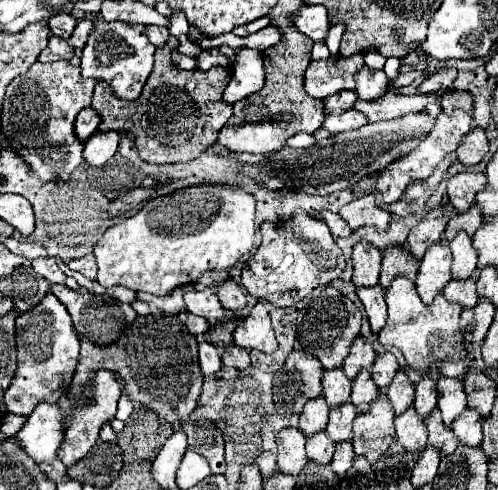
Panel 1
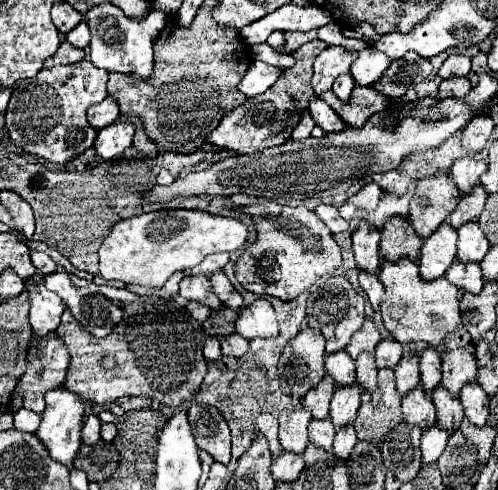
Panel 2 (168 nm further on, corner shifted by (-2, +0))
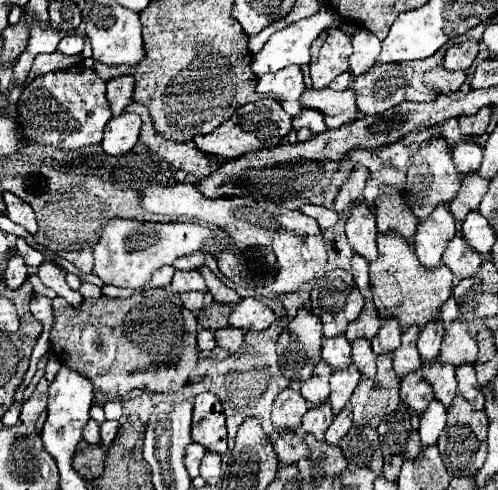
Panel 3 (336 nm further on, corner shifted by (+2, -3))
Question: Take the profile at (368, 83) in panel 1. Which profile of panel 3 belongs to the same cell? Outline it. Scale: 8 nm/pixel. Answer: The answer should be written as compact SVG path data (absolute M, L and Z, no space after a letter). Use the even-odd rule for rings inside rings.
M357 28L353 34L353 54L349 58L349 72L353 76L365 74L377 62L379 52L381 52L379 38L365 28Z

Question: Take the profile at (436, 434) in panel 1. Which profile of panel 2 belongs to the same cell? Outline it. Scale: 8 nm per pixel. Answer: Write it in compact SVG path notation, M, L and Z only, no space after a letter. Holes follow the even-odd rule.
M439 385L433 391L431 399L437 409L437 425L441 425L441 429L449 429L449 433L453 433L453 429L457 429L457 425L461 425L461 421L465 417L459 397L451 395L445 387Z

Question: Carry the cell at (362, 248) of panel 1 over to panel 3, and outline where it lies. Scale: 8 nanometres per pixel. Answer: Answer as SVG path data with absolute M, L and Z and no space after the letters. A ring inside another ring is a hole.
M355 204L347 218L345 230L347 230L347 240L353 246L353 252L373 262L377 258L375 212L365 204Z

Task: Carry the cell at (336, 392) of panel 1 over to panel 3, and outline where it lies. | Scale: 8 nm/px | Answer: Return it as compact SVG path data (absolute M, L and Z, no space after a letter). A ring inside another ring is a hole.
M345 334L323 340L323 360L337 368L347 368L351 364L351 344L345 340Z

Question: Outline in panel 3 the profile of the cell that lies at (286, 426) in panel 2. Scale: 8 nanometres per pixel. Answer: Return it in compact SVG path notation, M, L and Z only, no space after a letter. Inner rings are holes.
M285 388L277 394L275 402L273 402L273 426L281 432L281 430L295 430L297 426L301 426L301 418L303 414L309 410L305 398L301 396L301 392Z

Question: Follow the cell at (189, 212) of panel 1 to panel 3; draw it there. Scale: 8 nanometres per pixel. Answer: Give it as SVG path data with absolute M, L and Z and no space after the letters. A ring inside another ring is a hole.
M113 218L103 226L103 234L93 248L95 252L93 274L97 274L105 284L141 290L155 270L159 270L165 264L173 264L177 258L185 254L201 250L203 244L207 244L211 238L215 240L215 232L199 224L187 222L159 224Z

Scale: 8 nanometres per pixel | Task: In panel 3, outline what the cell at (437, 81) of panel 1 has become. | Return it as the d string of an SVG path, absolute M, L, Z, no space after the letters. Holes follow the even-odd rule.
M465 40L465 42L453 44L453 46L449 46L449 50L445 54L443 66L447 70L467 70L473 64L477 52L479 52L477 40Z

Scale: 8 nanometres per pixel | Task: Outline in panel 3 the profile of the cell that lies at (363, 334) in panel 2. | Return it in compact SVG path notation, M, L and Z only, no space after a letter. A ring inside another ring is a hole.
M365 302L365 308L361 312L361 316L357 316L357 320L353 320L353 324L349 324L345 336L349 342L353 342L359 336L365 336L367 340L371 340L377 330L381 326L381 318L377 316L377 308L373 308L373 302Z

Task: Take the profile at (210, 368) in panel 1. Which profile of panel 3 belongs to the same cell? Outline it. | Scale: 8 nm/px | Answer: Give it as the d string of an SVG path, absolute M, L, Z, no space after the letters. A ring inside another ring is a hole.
M201 328L199 334L197 334L197 344L199 344L201 350L213 350L217 346L215 334L209 332L209 330L205 330L205 328Z

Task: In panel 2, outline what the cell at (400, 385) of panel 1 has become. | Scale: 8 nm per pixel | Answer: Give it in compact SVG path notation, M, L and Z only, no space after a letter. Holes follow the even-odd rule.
M405 345L403 357L395 367L395 383L401 395L409 393L419 385L419 355L415 345Z

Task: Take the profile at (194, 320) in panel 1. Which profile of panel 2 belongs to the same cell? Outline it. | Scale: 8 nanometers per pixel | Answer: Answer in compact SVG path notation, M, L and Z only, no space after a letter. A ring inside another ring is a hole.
M189 301L189 303L187 303L187 311L189 311L189 315L191 315L197 323L203 323L203 321L209 317L209 313L211 313L205 305L199 305L199 303L195 303L195 301Z

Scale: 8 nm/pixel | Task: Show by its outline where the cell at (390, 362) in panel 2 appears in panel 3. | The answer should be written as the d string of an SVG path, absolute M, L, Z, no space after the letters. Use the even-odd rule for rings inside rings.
M383 320L377 336L371 340L375 354L393 352L401 344L401 324L397 320Z

